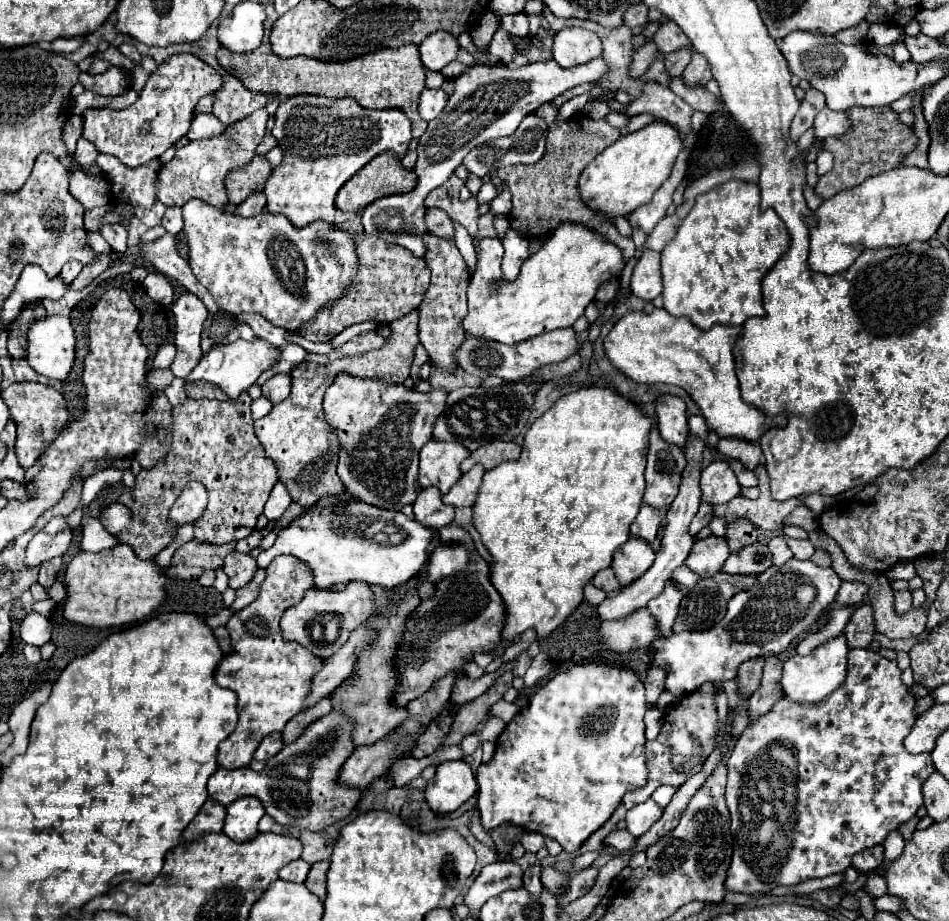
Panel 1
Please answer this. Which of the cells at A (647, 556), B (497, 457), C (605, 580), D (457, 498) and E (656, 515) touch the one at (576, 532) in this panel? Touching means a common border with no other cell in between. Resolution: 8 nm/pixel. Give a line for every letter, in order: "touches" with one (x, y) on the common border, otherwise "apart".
A: touches (617, 549)
B: touches (506, 461)
C: touches (599, 571)
D: touches (478, 489)
E: touches (633, 520)

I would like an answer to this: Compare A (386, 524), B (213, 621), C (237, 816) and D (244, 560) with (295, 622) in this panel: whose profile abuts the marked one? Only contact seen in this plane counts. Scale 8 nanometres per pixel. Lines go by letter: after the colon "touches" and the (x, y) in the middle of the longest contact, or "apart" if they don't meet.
A: touches (358, 580)
B: apart
C: apart
D: apart

